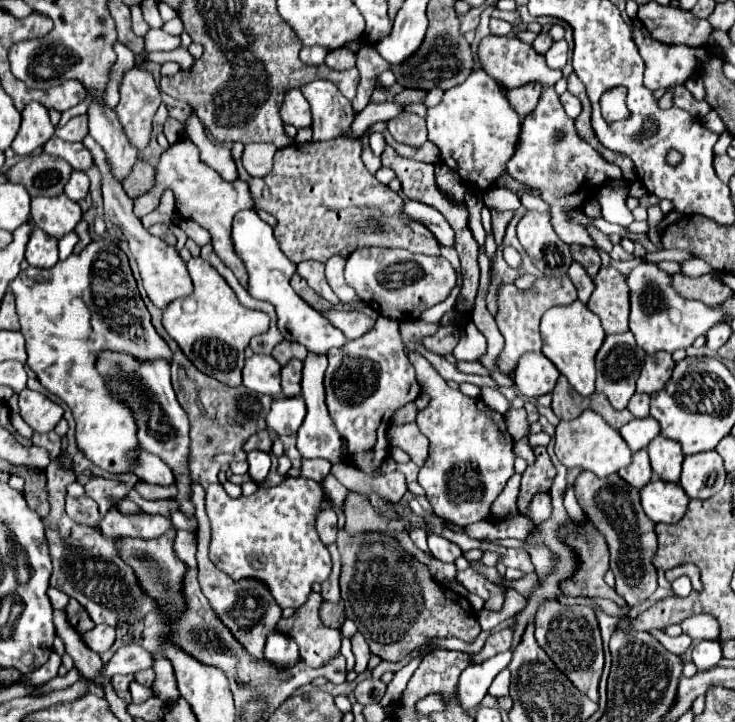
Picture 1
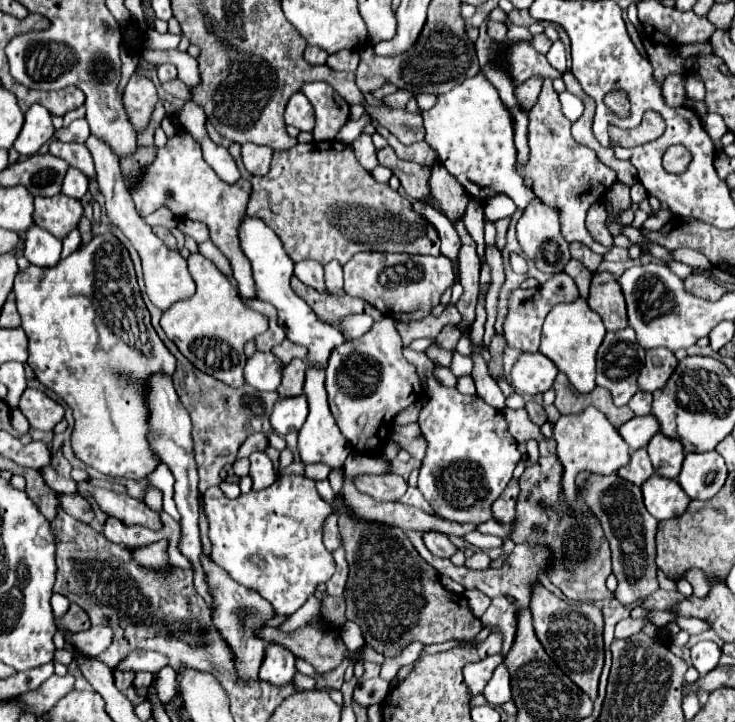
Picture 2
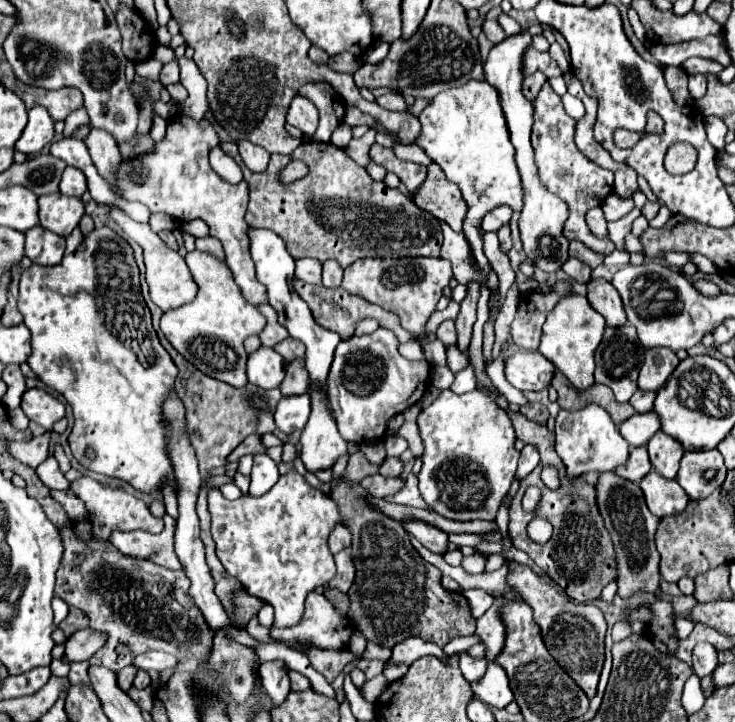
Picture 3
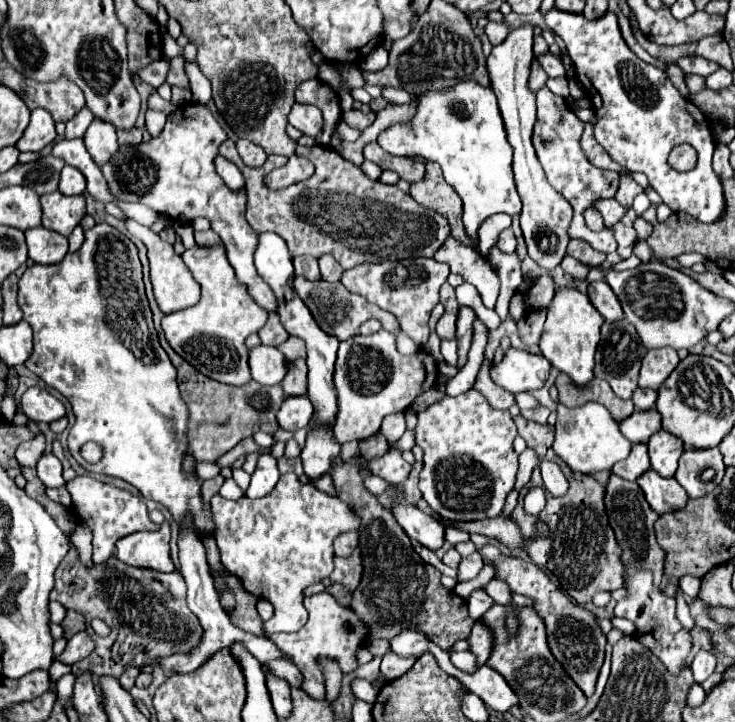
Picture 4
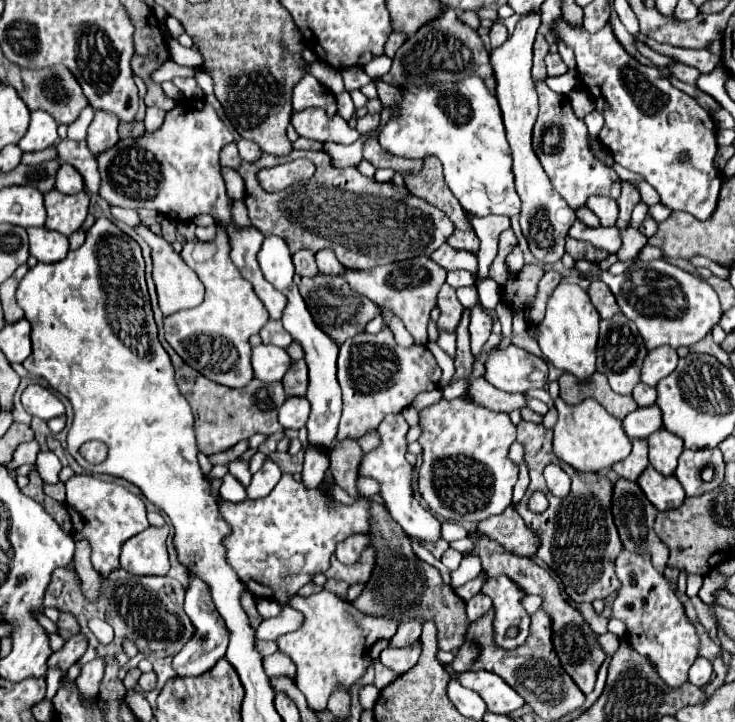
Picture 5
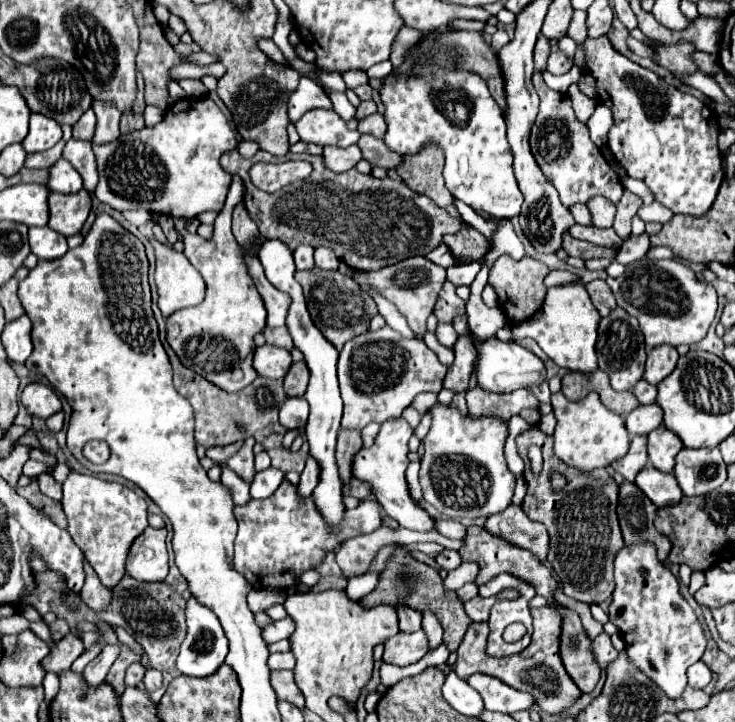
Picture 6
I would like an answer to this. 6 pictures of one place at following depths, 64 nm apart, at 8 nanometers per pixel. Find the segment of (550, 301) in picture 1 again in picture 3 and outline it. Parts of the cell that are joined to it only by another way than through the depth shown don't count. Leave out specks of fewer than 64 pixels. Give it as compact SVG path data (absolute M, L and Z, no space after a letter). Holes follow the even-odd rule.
M558 282L546 296L532 292L520 298L516 320L512 322L512 338L520 348L538 350L544 320L554 304L566 294L572 294L572 288L564 282Z

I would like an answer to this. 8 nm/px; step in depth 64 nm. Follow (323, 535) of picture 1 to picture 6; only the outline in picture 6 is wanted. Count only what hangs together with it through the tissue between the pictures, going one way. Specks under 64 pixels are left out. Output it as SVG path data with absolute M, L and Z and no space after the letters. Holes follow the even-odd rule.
M382 526L372 534L344 540L340 550L336 552L336 562L344 574L344 578L362 576L368 572L376 552L384 546L392 544L412 544L412 542L436 542L444 548L458 551L464 544L463 540L453 540L444 537L437 530L417 532L408 528L390 528Z

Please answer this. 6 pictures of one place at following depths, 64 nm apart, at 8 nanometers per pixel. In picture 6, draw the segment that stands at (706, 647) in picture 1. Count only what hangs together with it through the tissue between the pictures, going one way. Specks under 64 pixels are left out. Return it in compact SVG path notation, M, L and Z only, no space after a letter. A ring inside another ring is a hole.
M702 660L688 668L688 686L696 688L696 690L702 690L704 686L710 684L710 680L712 680L712 672Z

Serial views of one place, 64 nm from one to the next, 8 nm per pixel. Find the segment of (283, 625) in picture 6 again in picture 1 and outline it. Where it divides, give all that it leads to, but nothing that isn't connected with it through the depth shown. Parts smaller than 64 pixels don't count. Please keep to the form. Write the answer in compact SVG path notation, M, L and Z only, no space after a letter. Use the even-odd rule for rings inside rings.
M286 476L278 486L258 488L252 496L230 498L222 484L206 488L206 512L212 528L210 560L234 580L256 578L270 590L280 608L300 608L314 582L324 582L332 572L328 548L318 538L316 516L324 500L318 482Z

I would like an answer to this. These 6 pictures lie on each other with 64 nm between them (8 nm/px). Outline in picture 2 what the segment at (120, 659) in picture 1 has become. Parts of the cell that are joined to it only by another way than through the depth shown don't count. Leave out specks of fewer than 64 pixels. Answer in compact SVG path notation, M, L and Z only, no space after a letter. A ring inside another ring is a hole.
M134 650L132 654L128 654L122 664L118 668L132 668L134 672L144 670L144 672L158 672L164 666L168 666L168 658L166 656L158 656L158 652L146 652L146 650Z

